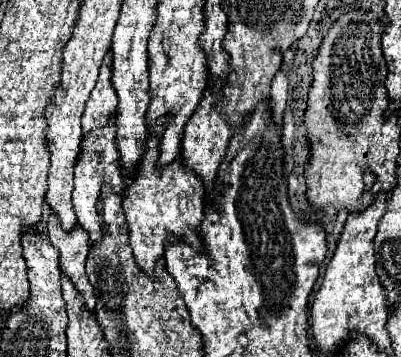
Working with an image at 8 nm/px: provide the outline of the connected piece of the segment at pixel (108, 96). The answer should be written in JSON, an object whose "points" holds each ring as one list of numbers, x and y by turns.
{"points":[[112,53,104,55,104,63,100,67,98,83,86,103,86,111,82,115,82,131,90,133,92,129,100,129,110,123,110,115,116,111,116,91,110,83,112,77]]}

